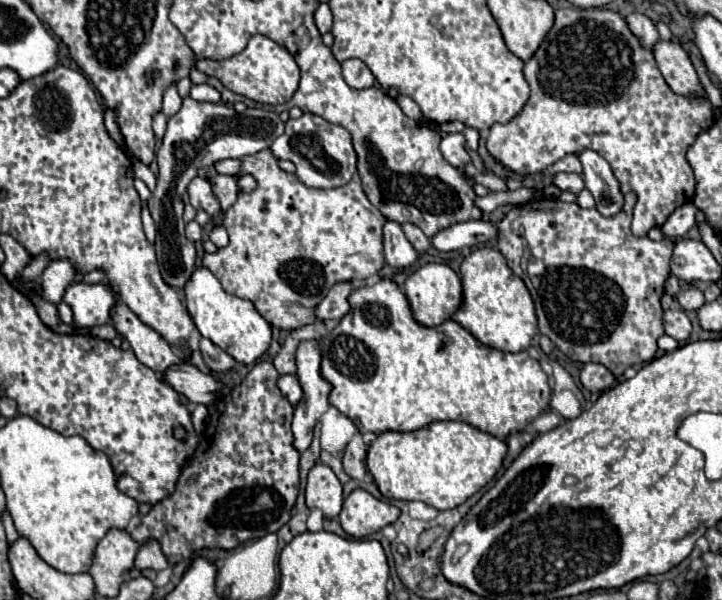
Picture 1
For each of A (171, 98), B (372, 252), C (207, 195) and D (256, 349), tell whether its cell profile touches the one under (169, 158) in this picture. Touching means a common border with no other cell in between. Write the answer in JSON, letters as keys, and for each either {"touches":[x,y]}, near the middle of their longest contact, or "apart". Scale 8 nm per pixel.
{"A":{"touches":[178,109]},"B":{"touches":[256,152]},"C":{"touches":[186,187]},"D":{"touches":[187,281]}}

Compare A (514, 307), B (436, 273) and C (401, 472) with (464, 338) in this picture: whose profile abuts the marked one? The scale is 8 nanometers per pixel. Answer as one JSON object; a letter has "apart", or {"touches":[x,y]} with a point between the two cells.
{"A":{"touches":[484,342]},"B":{"touches":[414,316]},"C":{"touches":[446,420]}}

